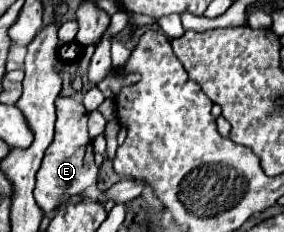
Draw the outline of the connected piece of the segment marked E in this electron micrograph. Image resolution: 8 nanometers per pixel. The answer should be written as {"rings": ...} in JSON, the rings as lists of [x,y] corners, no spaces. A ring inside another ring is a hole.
{"rings":[[[57,97],[57,123],[55,123],[55,141],[43,157],[41,169],[37,171],[35,201],[43,213],[51,213],[57,207],[75,201],[87,187],[97,183],[97,165],[93,159],[93,145],[87,135],[87,111],[79,99]]]}

